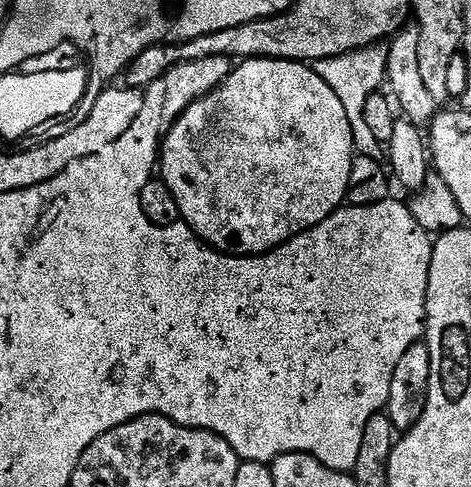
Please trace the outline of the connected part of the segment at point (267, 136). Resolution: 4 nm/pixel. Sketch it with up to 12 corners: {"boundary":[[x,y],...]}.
{"boundary":[[240,60],[161,142],[182,224],[256,256],[323,221],[357,156],[344,104]]}

